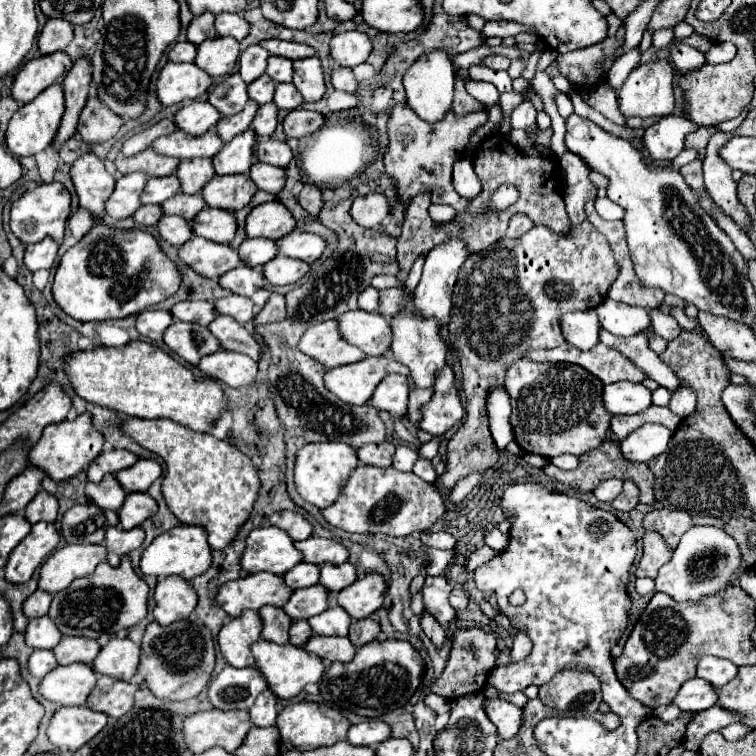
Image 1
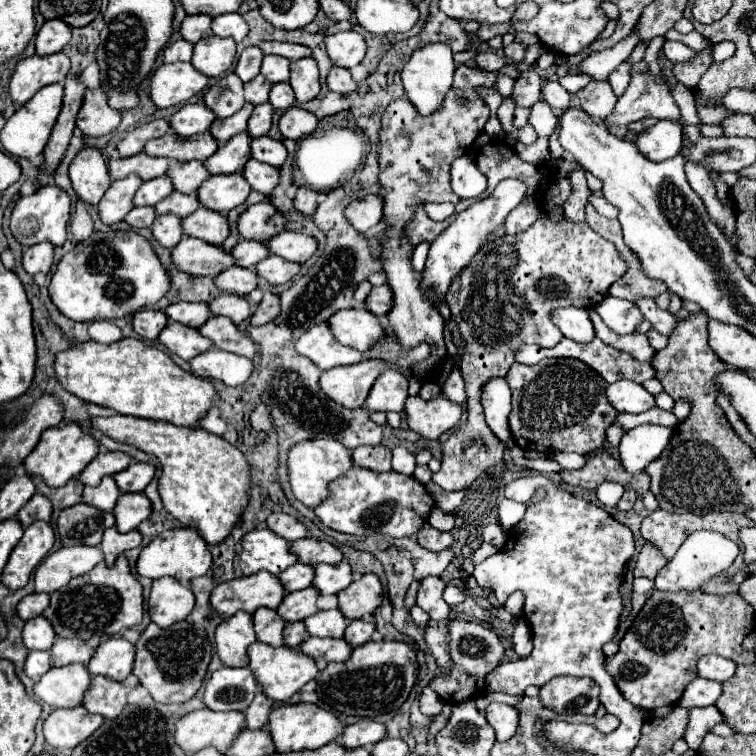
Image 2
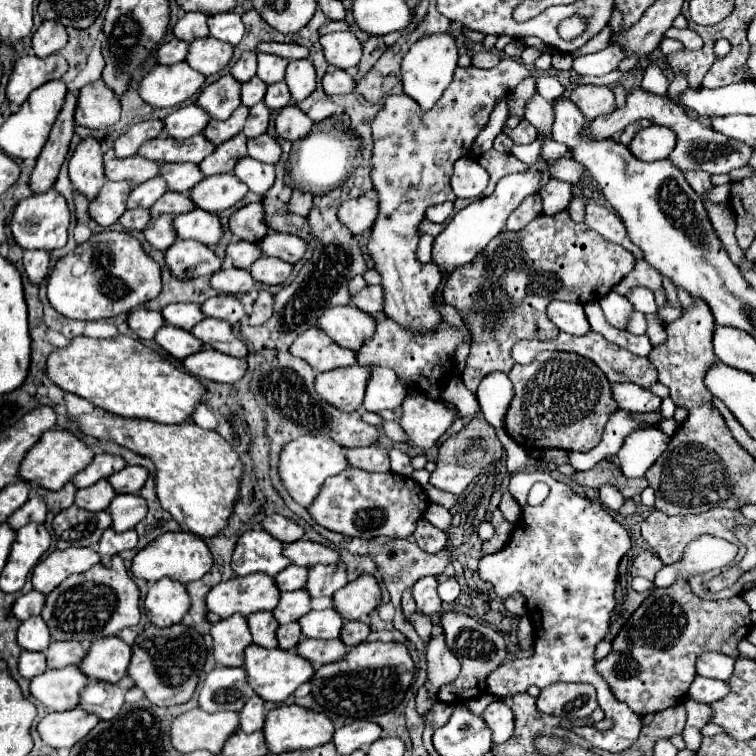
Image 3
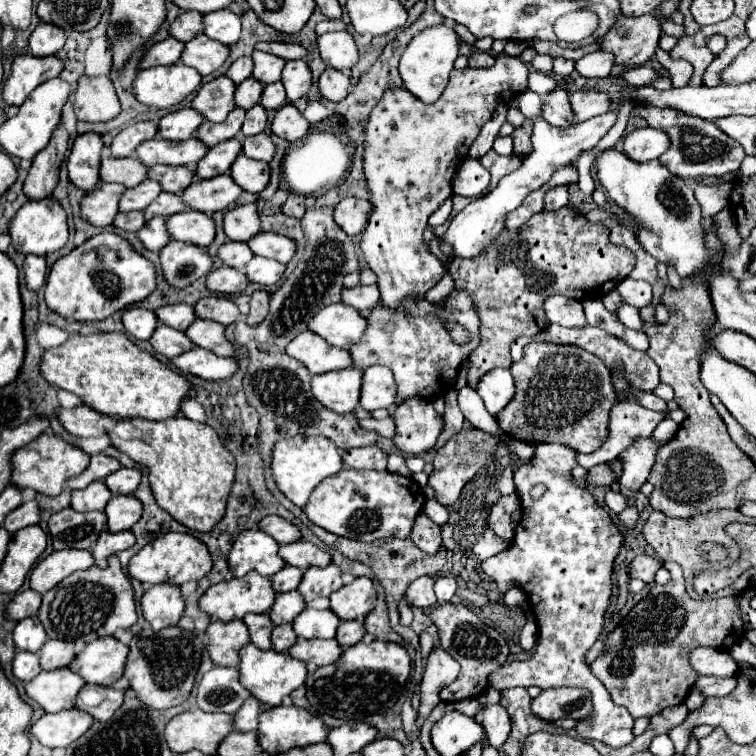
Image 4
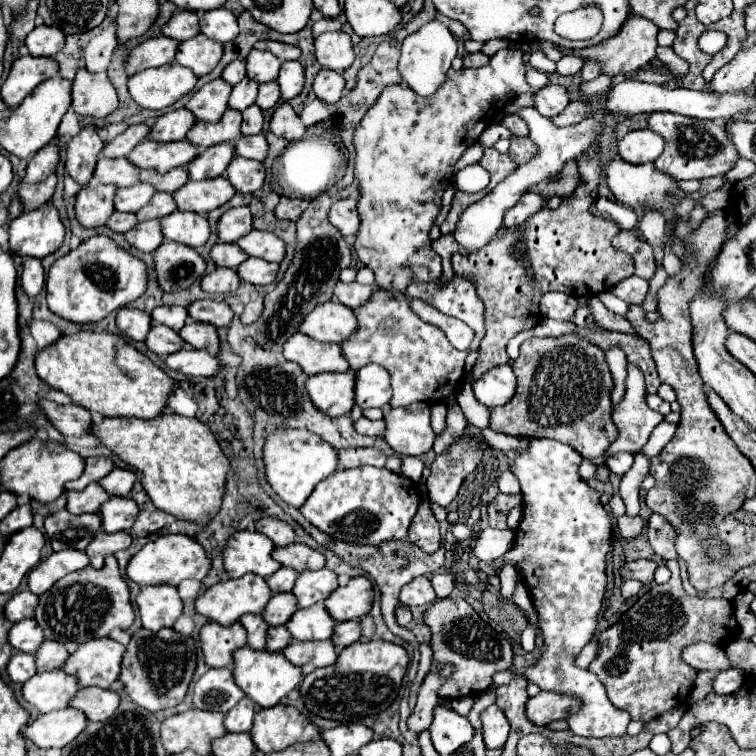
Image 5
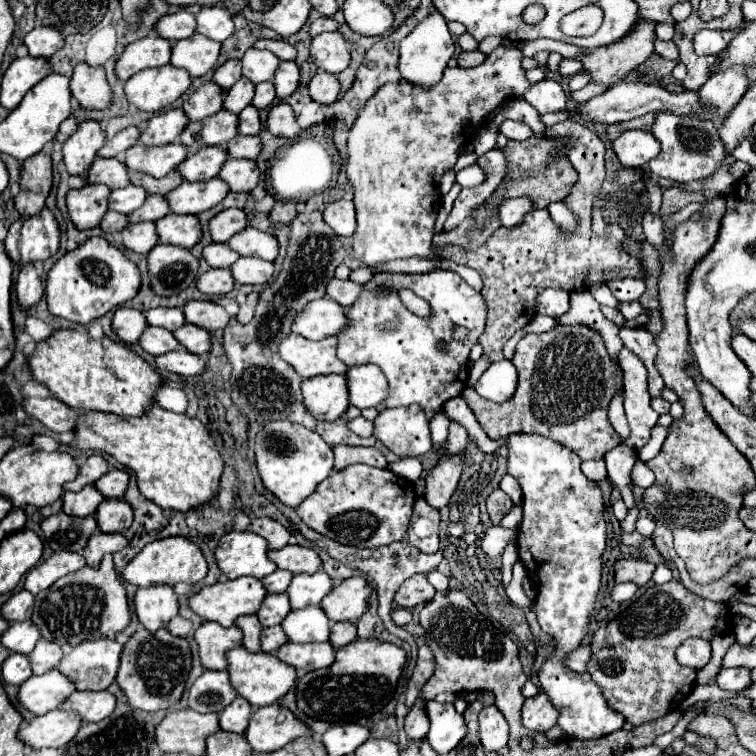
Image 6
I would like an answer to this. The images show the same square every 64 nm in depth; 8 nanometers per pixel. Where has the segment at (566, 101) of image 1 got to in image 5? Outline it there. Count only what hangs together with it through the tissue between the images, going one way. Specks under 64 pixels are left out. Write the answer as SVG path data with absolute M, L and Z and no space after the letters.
M530 66L528 72L526 72L526 80L528 80L528 84L532 86L532 90L538 90L538 88L542 88L542 86L546 86L546 84L550 82L544 72L540 72L540 70L532 68L532 66Z

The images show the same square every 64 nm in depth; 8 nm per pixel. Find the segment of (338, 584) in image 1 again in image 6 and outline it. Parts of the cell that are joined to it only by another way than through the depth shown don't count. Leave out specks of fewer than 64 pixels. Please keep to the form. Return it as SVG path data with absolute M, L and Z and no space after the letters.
M324 570L314 574L296 574L292 584L288 586L288 598L292 610L300 610L306 606L318 606L320 600L332 590L332 580Z

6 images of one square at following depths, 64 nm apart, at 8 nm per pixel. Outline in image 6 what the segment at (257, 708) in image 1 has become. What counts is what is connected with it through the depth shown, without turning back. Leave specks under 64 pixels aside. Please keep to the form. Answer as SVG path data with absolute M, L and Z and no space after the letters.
M238 696L228 708L224 708L224 712L220 712L220 728L240 734L246 730L250 714L252 714L250 704Z

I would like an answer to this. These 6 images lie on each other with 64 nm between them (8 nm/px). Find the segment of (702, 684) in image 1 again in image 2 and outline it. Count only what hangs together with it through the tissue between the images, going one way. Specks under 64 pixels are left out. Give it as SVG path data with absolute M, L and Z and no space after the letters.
M698 676L686 686L678 704L684 708L712 706L720 698L720 692L722 692L722 684L716 684L714 680L706 680Z

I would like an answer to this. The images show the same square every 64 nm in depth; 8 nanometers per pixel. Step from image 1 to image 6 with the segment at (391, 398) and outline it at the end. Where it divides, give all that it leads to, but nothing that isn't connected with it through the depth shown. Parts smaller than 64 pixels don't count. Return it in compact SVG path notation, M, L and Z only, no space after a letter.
M350 366L346 370L346 384L350 404L356 408L370 408L384 402L388 394L388 384L378 366Z

